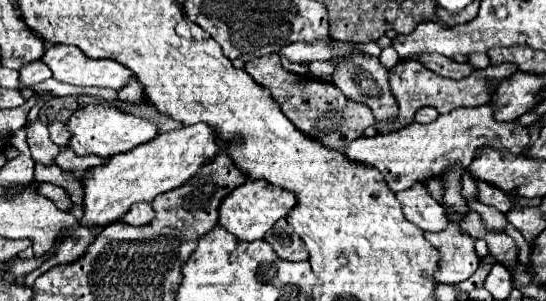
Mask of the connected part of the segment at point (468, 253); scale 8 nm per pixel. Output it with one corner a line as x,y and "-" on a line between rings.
449,222
441,232
424,232
425,238
441,252
441,260
435,272
435,282
457,284
467,280
477,268
479,258
475,254
475,240

